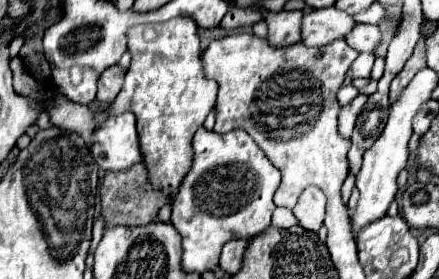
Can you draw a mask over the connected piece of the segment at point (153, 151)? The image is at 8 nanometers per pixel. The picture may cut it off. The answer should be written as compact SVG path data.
M176 16L162 24L140 24L128 32L128 50L132 52L132 64L128 68L124 86L112 106L106 112L96 114L96 124L102 124L112 113L112 108L117 108L117 113L134 112L138 118L138 136L140 136L140 152L142 162L148 168L148 180L152 188L162 190L168 198L176 196L176 188L180 188L180 180L188 174L192 166L192 136L204 124L206 116L216 104L218 84L208 80L200 66L200 38L198 26L192 18Z

